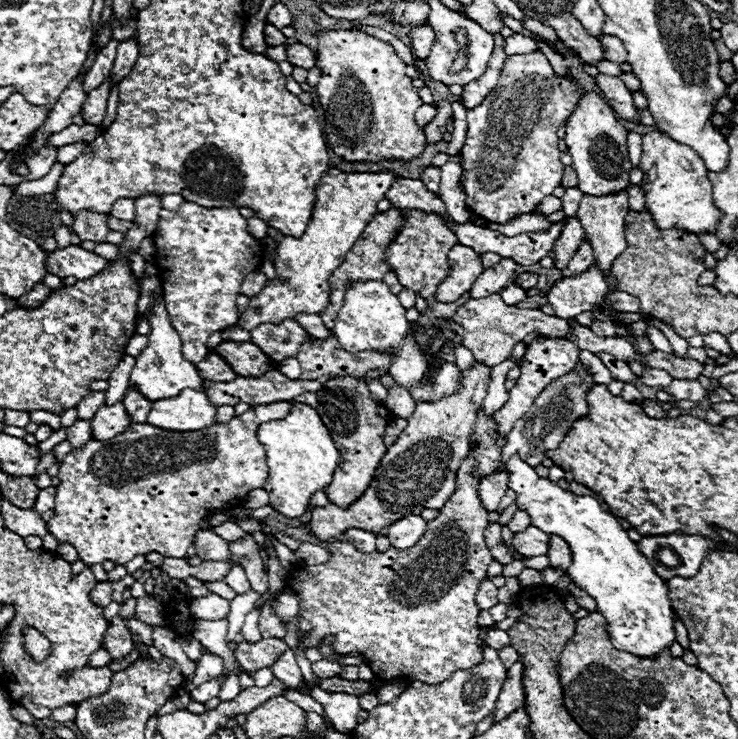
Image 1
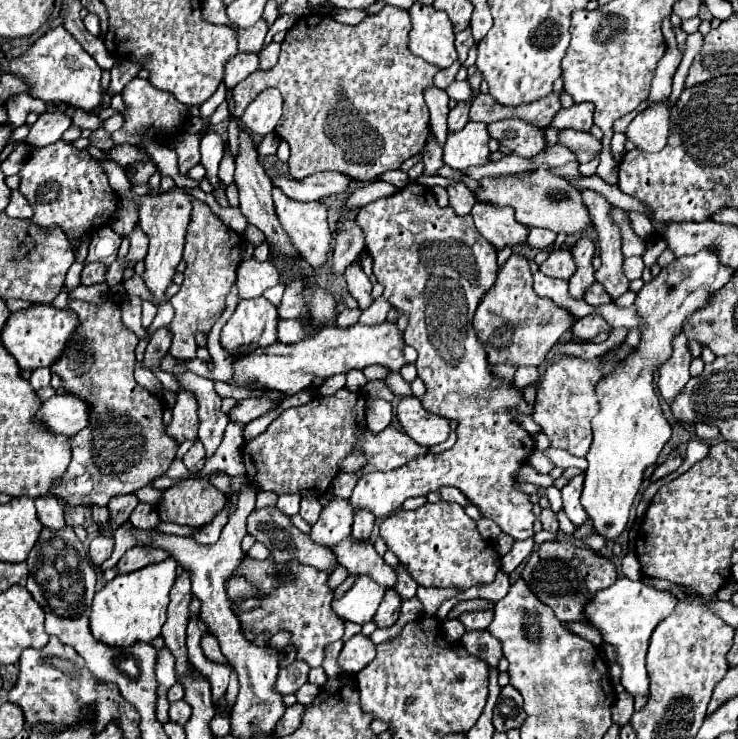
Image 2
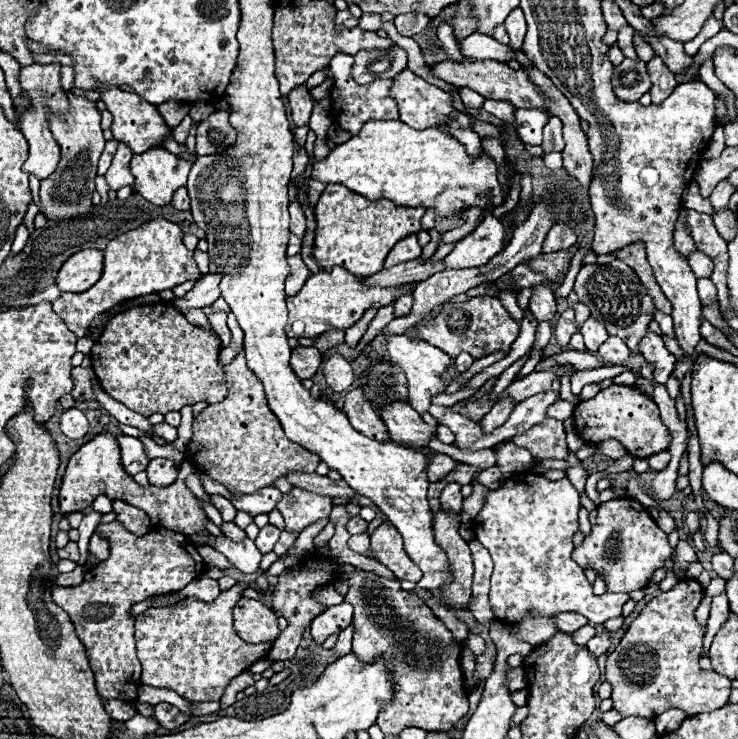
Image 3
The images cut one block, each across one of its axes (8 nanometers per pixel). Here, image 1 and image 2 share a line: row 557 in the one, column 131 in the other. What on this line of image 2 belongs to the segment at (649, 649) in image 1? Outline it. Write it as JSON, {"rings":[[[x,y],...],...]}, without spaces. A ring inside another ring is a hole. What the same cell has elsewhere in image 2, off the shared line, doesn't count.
{"rings":[[[166,558],[158,564],[150,564],[130,574],[118,574],[100,592],[96,592],[90,614],[90,630],[96,640],[110,646],[132,646],[134,642],[150,642],[160,636],[160,628],[166,622],[168,594],[176,580],[178,562]]]}

